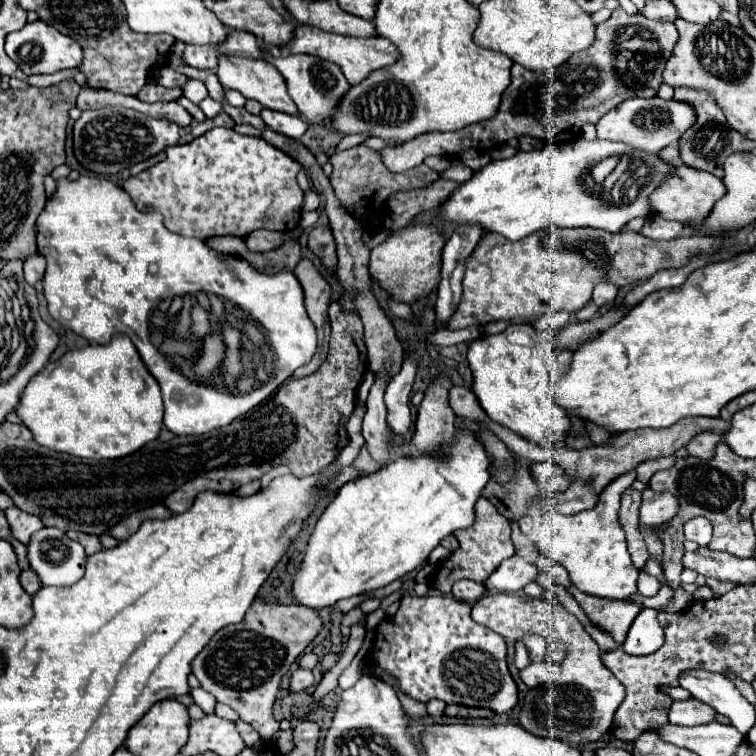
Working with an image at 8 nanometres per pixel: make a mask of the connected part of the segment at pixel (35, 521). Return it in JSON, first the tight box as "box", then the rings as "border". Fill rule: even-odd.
{"box":[5,507,45,543],"border":[[[9,507],[9,509],[5,511],[5,517],[7,517],[9,525],[11,525],[13,535],[15,535],[21,543],[29,543],[31,535],[37,533],[37,531],[41,531],[41,529],[45,527],[39,517],[33,517],[33,515],[29,515],[29,513],[25,513],[25,511],[17,509],[17,507]]]}

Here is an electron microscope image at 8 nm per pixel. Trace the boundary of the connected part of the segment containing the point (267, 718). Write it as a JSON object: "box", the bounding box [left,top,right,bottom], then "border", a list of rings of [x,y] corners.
{"box":[191,597,321,739],"border":[[[255,597],[247,615],[237,625],[219,629],[209,645],[193,659],[191,669],[201,687],[209,691],[219,703],[229,705],[239,717],[249,723],[263,739],[275,737],[279,723],[273,719],[273,705],[279,683],[289,671],[291,663],[305,651],[309,641],[321,629],[321,617],[315,609],[299,605],[283,605],[279,601],[265,601]]]}

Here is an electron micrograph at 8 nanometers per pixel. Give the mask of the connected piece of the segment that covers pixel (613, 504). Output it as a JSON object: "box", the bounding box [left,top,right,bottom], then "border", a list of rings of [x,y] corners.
{"box":[527,471,637,599],"border":[[[635,471],[623,473],[621,477],[617,477],[615,481],[611,481],[603,493],[599,495],[599,501],[593,509],[589,511],[581,511],[577,515],[559,515],[555,511],[547,511],[541,517],[541,525],[537,523],[531,533],[527,535],[549,559],[561,563],[567,573],[569,573],[569,581],[575,589],[585,591],[587,595],[597,595],[597,597],[605,597],[605,599],[627,599],[629,595],[637,593],[637,569],[631,561],[631,555],[627,551],[627,543],[625,543],[625,533],[617,521],[617,511],[619,511],[619,499],[621,493],[635,481]]]}

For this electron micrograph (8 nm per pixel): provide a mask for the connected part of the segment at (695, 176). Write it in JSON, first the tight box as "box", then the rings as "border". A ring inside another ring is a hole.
{"box":[649,165,725,225],"border":[[[679,165],[679,167],[673,167],[673,171],[665,177],[665,181],[661,181],[661,185],[649,195],[649,203],[651,203],[653,215],[679,221],[685,225],[689,221],[703,221],[703,217],[707,217],[715,201],[719,201],[723,195],[725,195],[725,185],[721,179],[705,171],[689,169],[687,165]]]}

